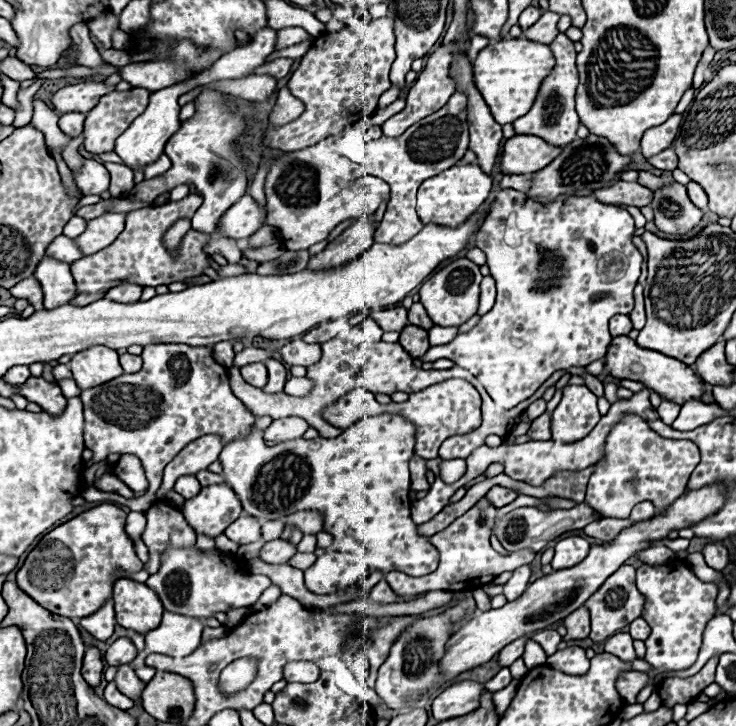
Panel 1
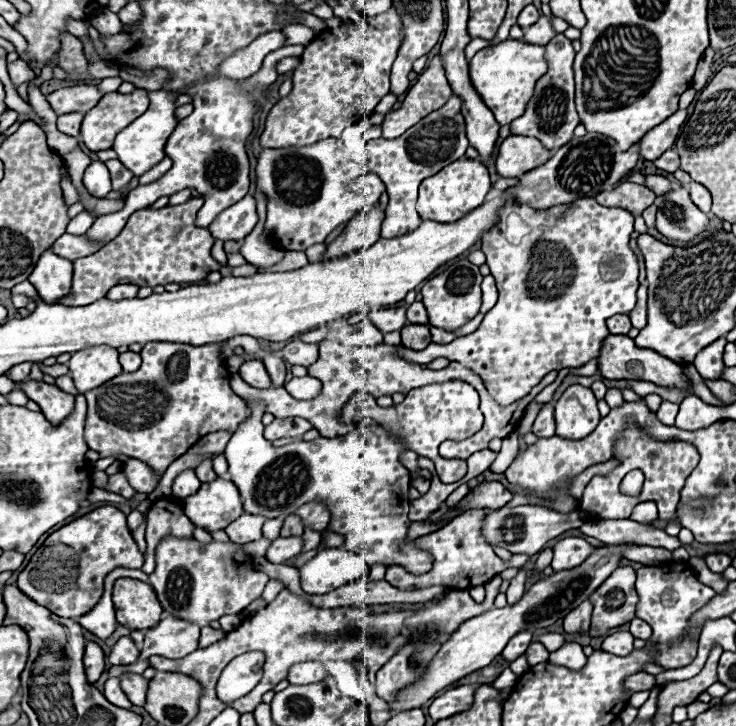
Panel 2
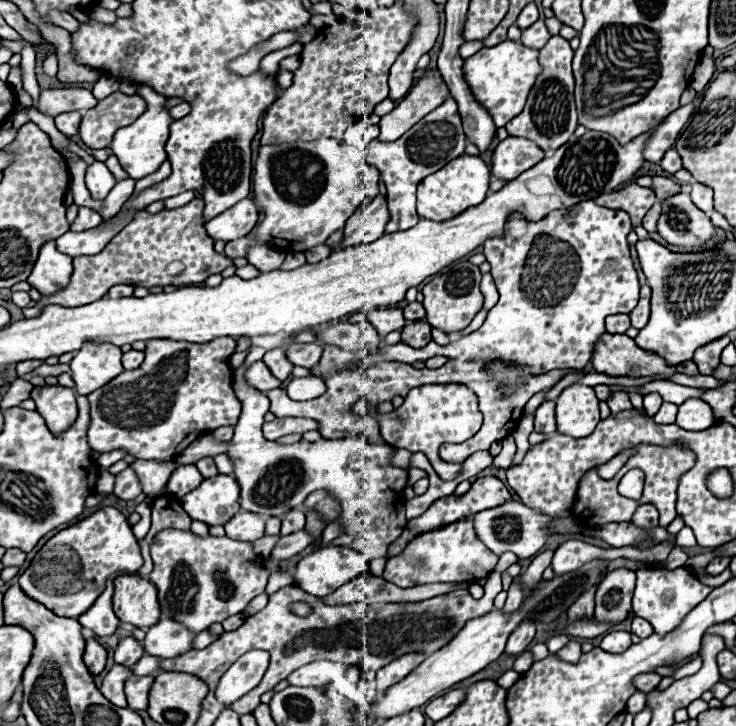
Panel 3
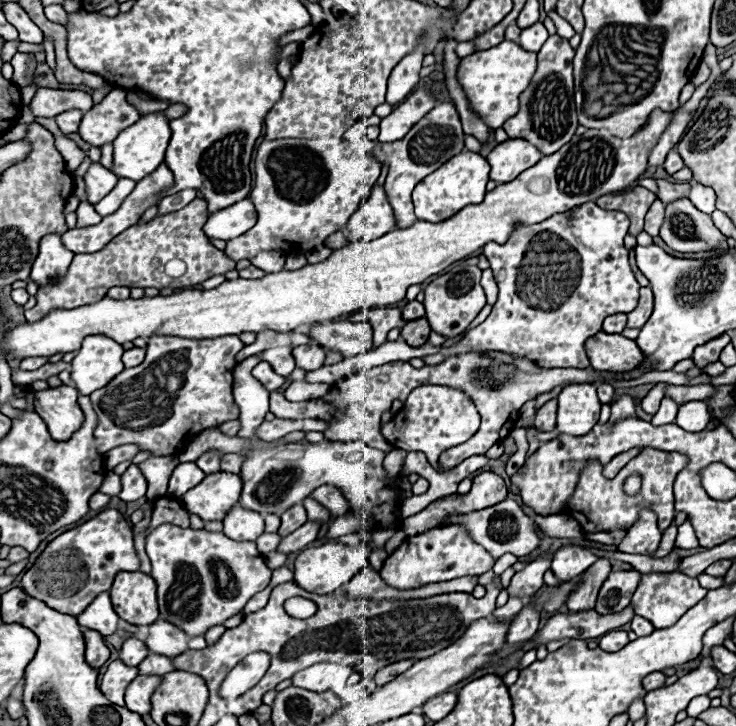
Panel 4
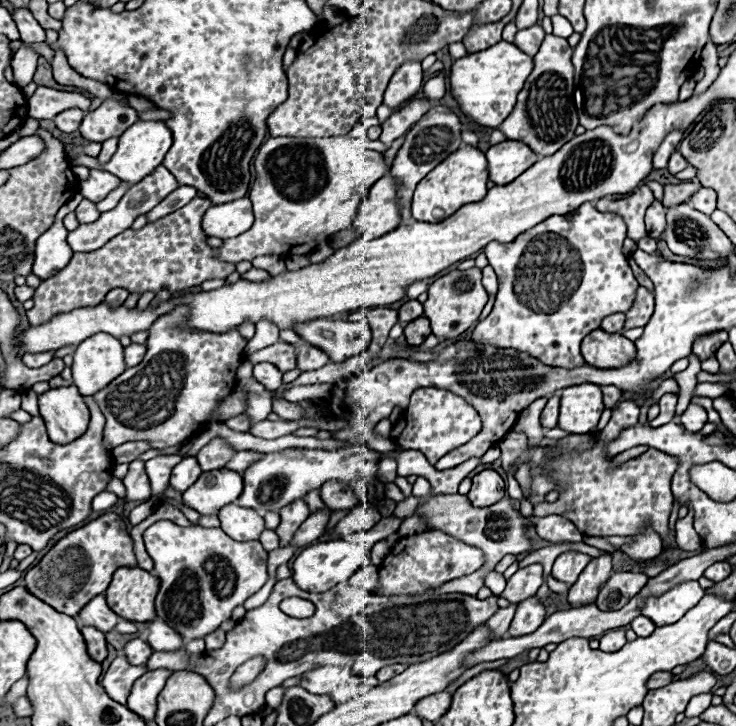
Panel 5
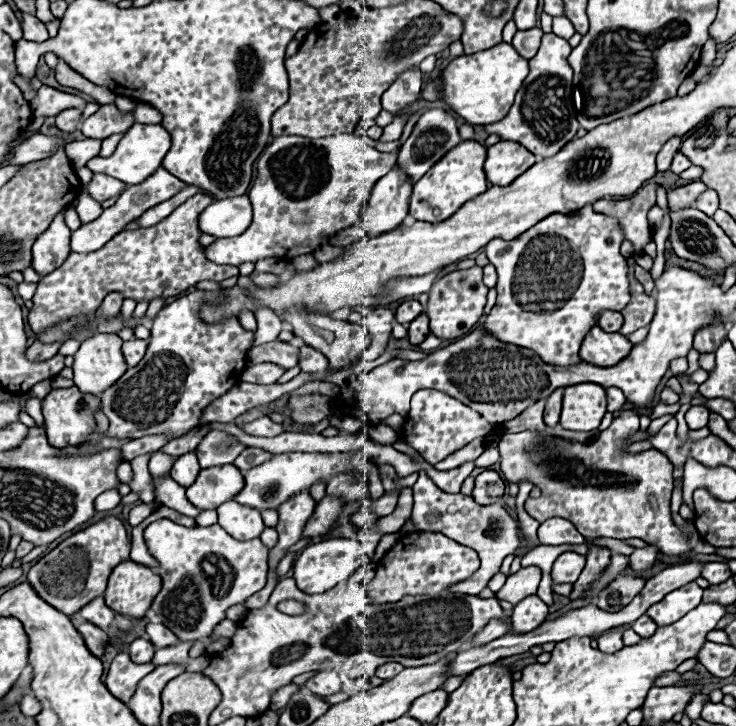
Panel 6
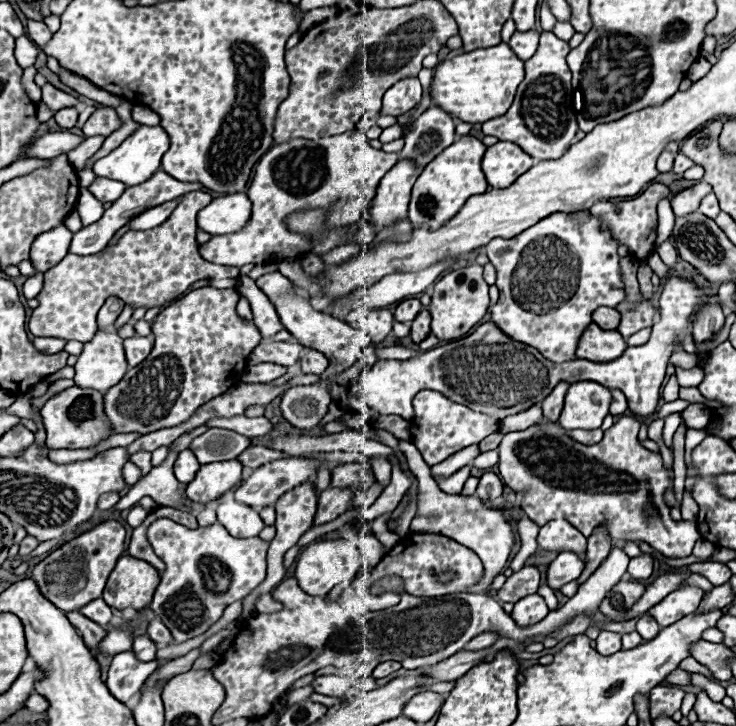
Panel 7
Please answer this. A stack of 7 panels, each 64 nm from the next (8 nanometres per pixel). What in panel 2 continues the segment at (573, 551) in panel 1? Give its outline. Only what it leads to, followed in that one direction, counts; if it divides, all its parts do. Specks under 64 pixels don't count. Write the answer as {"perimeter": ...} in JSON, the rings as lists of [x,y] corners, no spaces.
{"perimeter":[[[564,538],[554,546],[554,560],[552,568],[554,572],[558,570],[568,570],[580,566],[590,554],[594,552],[594,546],[590,546],[584,538]]]}

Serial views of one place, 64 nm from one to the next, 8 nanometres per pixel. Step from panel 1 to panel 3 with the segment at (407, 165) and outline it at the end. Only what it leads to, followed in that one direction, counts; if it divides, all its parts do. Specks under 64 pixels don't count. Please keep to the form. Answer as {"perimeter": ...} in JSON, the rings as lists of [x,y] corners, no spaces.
{"perimeter":[[[448,98],[440,108],[432,110],[428,116],[424,116],[418,124],[414,124],[400,140],[394,142],[380,142],[372,140],[368,146],[368,164],[380,170],[382,180],[388,190],[388,212],[390,220],[386,224],[384,234],[398,232],[404,228],[416,226],[420,222],[416,214],[416,186],[420,180],[430,176],[432,172],[438,172],[444,168],[444,164],[452,162],[456,156],[464,154],[466,148],[466,136],[462,132],[462,126],[438,126],[438,124],[454,124],[458,120],[458,106],[454,98]]]}

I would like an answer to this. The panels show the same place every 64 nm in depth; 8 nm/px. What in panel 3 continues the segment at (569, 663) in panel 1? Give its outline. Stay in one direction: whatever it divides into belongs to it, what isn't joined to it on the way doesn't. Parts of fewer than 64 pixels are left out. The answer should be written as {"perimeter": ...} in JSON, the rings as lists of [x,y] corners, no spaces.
{"perimeter":[[[568,642],[558,654],[556,654],[560,660],[564,660],[564,662],[570,662],[570,664],[576,664],[578,660],[580,660],[580,656],[582,656],[582,650],[580,650],[580,644],[578,642]]]}

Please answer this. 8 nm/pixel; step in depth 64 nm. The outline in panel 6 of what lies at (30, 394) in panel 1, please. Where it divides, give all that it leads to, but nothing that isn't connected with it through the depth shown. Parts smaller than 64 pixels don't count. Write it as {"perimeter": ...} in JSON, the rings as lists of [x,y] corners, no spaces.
{"perimeter":[[[76,386],[72,388],[58,388],[52,390],[44,396],[42,400],[42,414],[44,414],[44,426],[46,426],[46,436],[48,442],[56,448],[66,448],[66,446],[78,446],[82,444],[92,432],[94,432],[94,412],[100,408],[98,396],[92,394],[82,394]]]}

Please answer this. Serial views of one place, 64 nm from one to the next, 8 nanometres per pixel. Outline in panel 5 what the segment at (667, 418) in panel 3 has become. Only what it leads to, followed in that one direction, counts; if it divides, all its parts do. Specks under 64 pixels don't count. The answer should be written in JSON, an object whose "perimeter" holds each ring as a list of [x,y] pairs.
{"perimeter":[[[666,394],[666,396],[660,398],[660,414],[650,422],[654,428],[662,426],[662,424],[666,424],[666,422],[670,422],[674,418],[674,414],[676,414],[676,400],[678,400],[676,394]]]}

